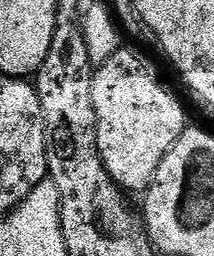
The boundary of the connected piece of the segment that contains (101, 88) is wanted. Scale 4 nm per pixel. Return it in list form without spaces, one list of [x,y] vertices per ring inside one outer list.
[[[127,46],[120,47],[113,58],[94,69],[91,77],[93,82],[93,110],[97,118],[97,146],[99,157],[115,185],[124,193],[146,193],[157,174],[157,166],[169,154],[169,150],[177,142],[181,133],[189,127],[187,112],[183,104],[163,85],[159,72],[139,52],[130,52]]]

